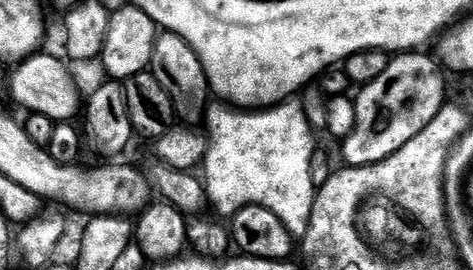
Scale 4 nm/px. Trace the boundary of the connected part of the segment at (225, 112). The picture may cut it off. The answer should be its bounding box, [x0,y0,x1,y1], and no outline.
[204,99,316,239]

